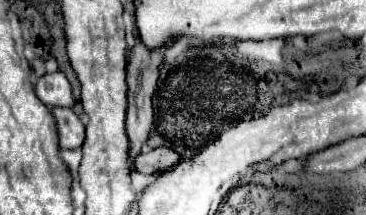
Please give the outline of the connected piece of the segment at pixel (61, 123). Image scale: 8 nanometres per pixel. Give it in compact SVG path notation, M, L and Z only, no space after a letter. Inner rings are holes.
M52 108L56 128L58 128L58 144L60 148L80 148L84 142L84 124L70 108Z

